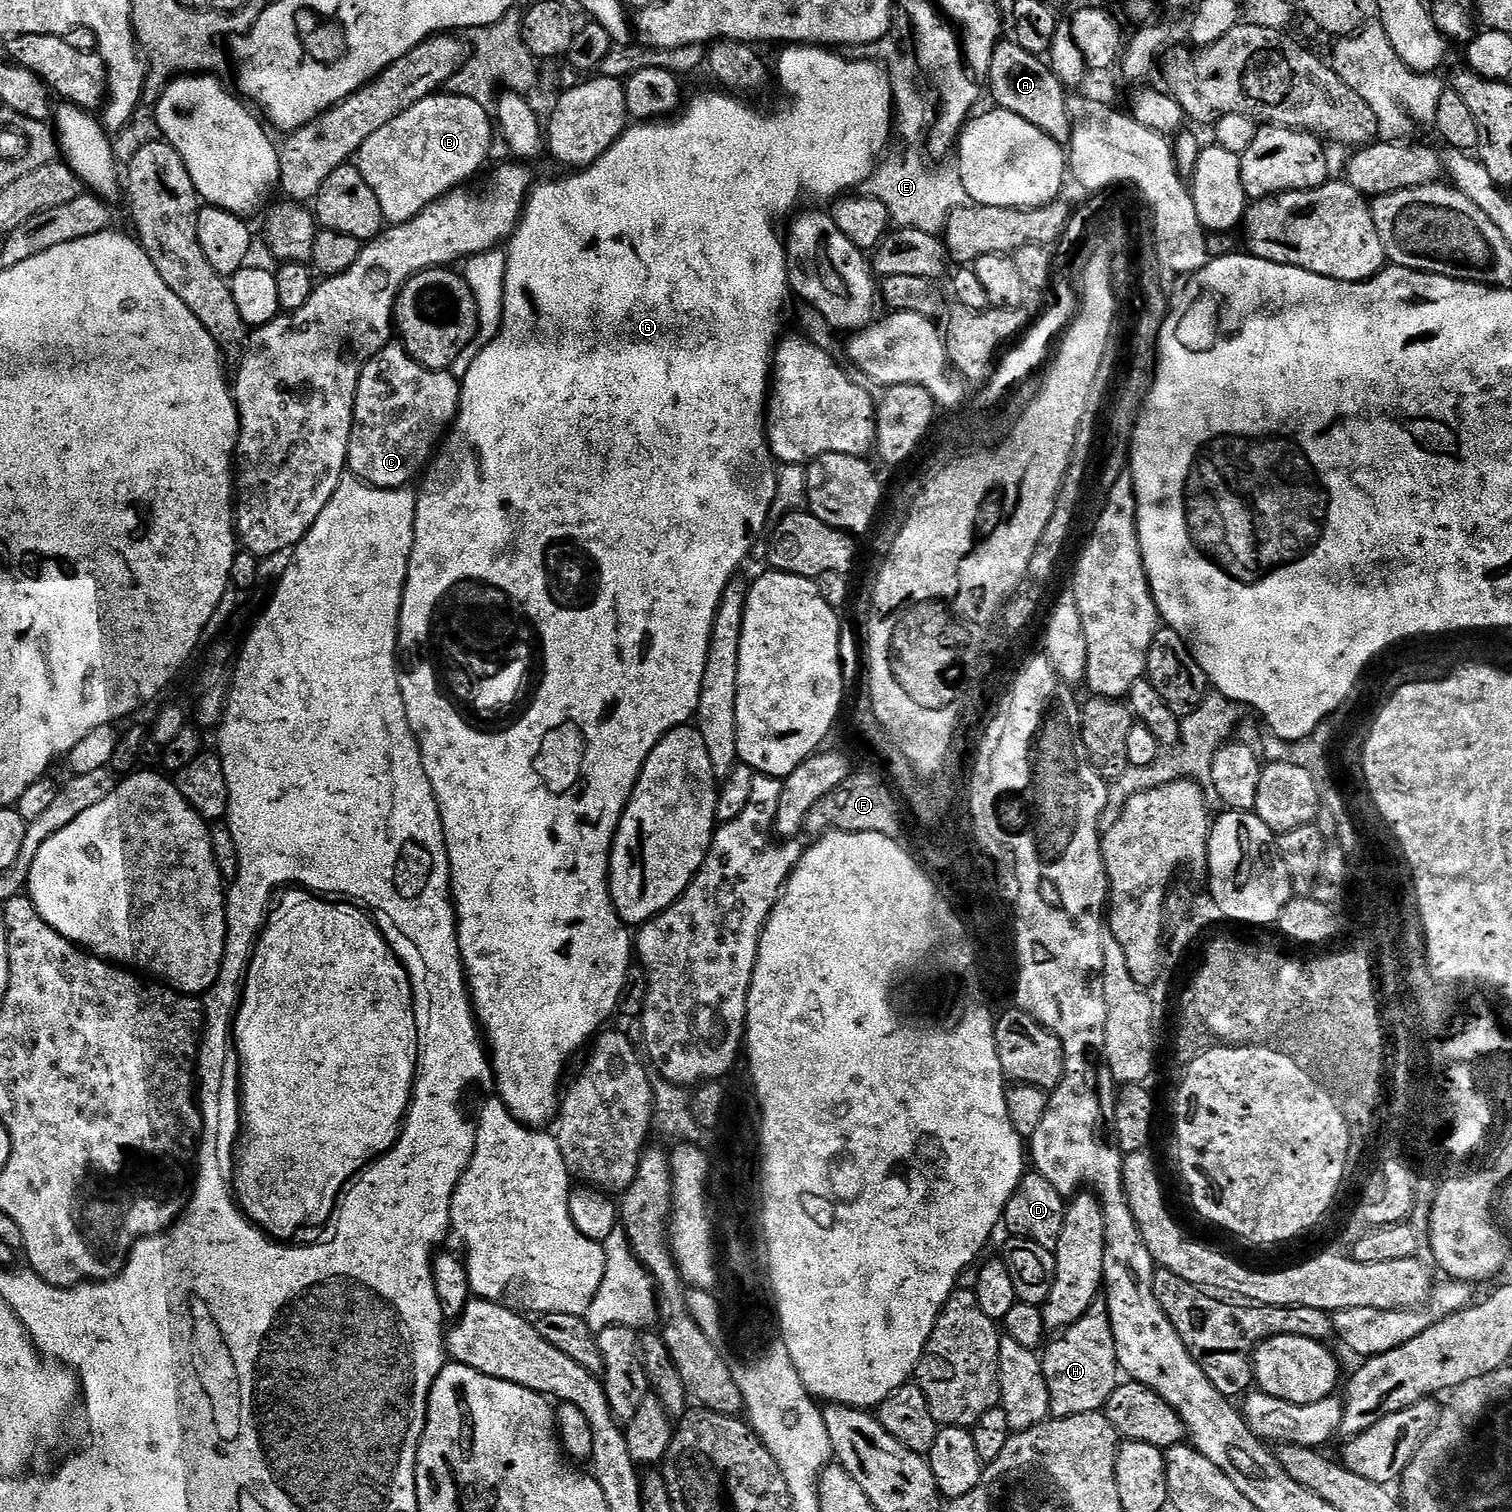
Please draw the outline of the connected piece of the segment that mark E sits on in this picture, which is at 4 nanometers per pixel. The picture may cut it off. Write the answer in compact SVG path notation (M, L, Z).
M904 11L892 13L892 25L884 37L874 46L874 56L882 62L892 87L894 120L898 125L898 140L904 145L897 152L889 151L877 163L871 176L862 185L863 195L882 202L886 206L889 221L896 228L913 228L933 234L943 233L954 209L968 200L959 171L952 168L935 168L928 159L925 140L934 120L934 104L924 97L916 75L921 75L921 65L916 62L912 23Z

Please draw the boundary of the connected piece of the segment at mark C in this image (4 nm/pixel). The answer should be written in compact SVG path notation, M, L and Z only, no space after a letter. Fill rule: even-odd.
M389 342L375 358L366 362L360 375L360 389L356 391L356 409L348 447L347 471L362 483L375 488L409 487L413 483L411 480L415 481L433 459L442 437L455 421L459 408L460 380L451 371L423 368L399 343Z

